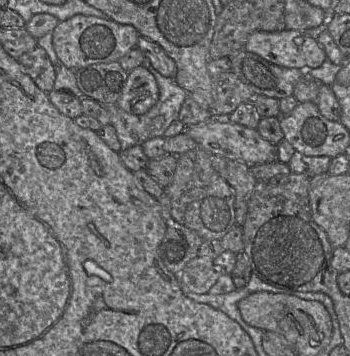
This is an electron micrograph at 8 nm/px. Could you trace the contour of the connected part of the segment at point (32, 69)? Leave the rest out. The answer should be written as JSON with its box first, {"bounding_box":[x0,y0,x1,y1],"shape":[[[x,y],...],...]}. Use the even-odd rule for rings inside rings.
{"bounding_box":[17,46,55,93],"shape":[[[37,46],[17,61],[41,91],[49,93],[53,90],[55,70],[44,49]]]}

